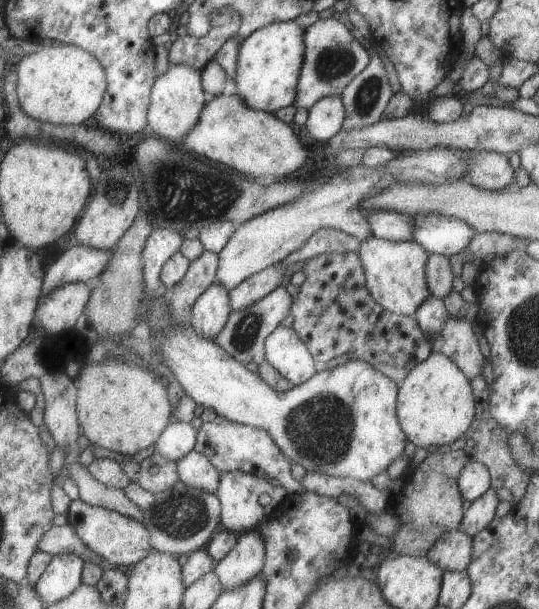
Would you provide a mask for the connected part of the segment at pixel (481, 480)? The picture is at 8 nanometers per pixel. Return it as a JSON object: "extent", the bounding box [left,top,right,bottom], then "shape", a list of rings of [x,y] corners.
{"extent":[456,459,490,501],"shape":[[[469,459],[468,464],[460,470],[456,478],[457,488],[463,501],[476,500],[482,492],[490,489],[490,476],[488,470],[480,462]]]}

